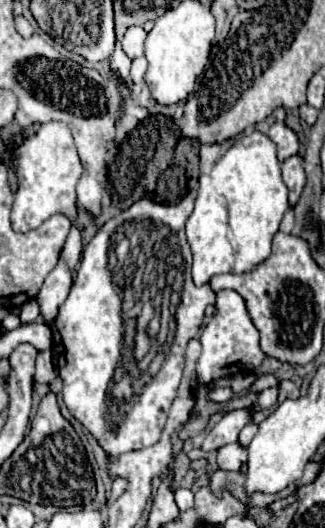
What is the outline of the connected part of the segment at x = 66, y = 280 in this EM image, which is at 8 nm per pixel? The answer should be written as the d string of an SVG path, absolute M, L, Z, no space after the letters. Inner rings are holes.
M73 225L71 233L65 241L65 247L63 247L63 253L61 253L57 267L47 275L43 287L37 295L43 317L47 317L47 319L55 317L59 305L67 299L69 289L73 285L73 271L75 271L75 265L79 263L81 251L83 251L81 235L79 235L77 227Z

